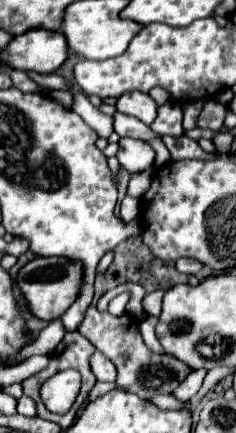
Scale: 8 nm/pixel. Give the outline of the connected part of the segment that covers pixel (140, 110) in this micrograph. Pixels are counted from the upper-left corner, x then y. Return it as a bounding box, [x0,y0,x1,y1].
[117,91,157,125]

